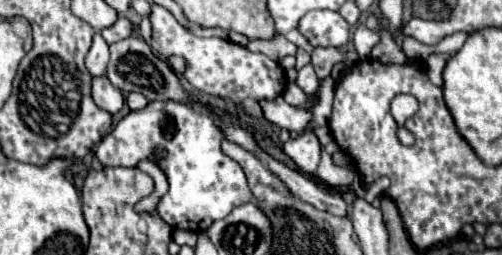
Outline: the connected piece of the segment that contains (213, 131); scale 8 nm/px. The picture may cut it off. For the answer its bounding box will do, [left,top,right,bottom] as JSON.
[95,100,253,234]

